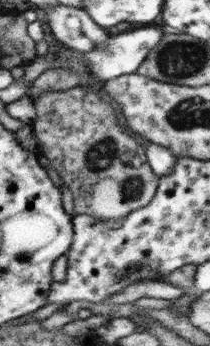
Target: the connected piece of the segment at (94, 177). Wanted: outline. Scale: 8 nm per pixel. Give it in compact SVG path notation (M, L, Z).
M90 85L59 92L49 90L34 99L34 106L33 136L41 155L49 159L50 167L72 190L74 216L92 215L91 191L102 179L115 179L123 187L123 219L151 203L158 188L158 176L149 166L144 145L137 144L137 140L117 124L119 113L103 92L95 91Z

